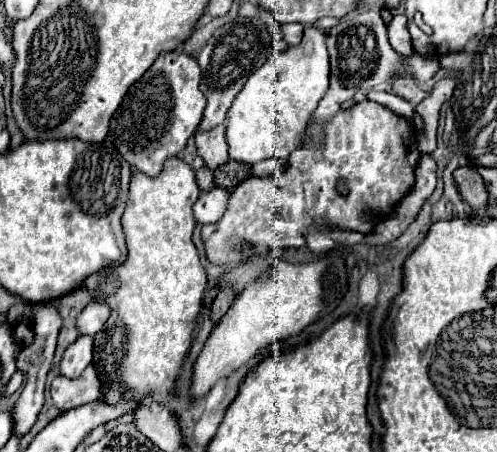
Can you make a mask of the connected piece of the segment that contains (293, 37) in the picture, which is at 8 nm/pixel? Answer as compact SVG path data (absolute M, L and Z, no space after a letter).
M287 23L281 26L281 30L287 44L294 46L301 42L305 28L300 23Z

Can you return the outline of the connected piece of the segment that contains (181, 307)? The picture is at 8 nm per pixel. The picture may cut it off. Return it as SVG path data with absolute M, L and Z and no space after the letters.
M180 157L168 159L156 177L134 171L130 177L128 207L122 215L128 259L122 265L104 267L104 271L84 279L84 287L92 293L94 301L102 301L110 307L108 321L104 323L102 331L94 335L94 367L100 375L102 399L106 399L106 403L118 403L120 399L132 399L140 395L140 403L148 403L156 397L156 393L168 397L176 387L184 355L188 353L192 335L198 329L198 315L206 289L206 273L192 243L192 231L196 225L192 217L192 205L198 197L200 189L194 179L194 169Z

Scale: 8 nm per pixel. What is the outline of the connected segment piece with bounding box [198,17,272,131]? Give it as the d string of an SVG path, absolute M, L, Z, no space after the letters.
M236 17L234 21L222 25L214 31L210 41L198 55L198 63L202 69L200 89L208 101L204 109L204 119L200 123L200 131L210 131L226 121L226 113L244 87L246 79L264 65L268 55L272 53L272 33L270 29L256 17Z

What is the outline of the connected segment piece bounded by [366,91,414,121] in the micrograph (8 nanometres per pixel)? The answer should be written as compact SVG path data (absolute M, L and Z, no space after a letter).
M368 91L366 97L368 97L370 101L380 103L382 107L394 111L396 115L400 115L400 117L412 121L412 113L414 113L414 109L412 109L412 105L410 105L406 99L402 99L402 97L394 95L394 93L390 93L390 91Z

